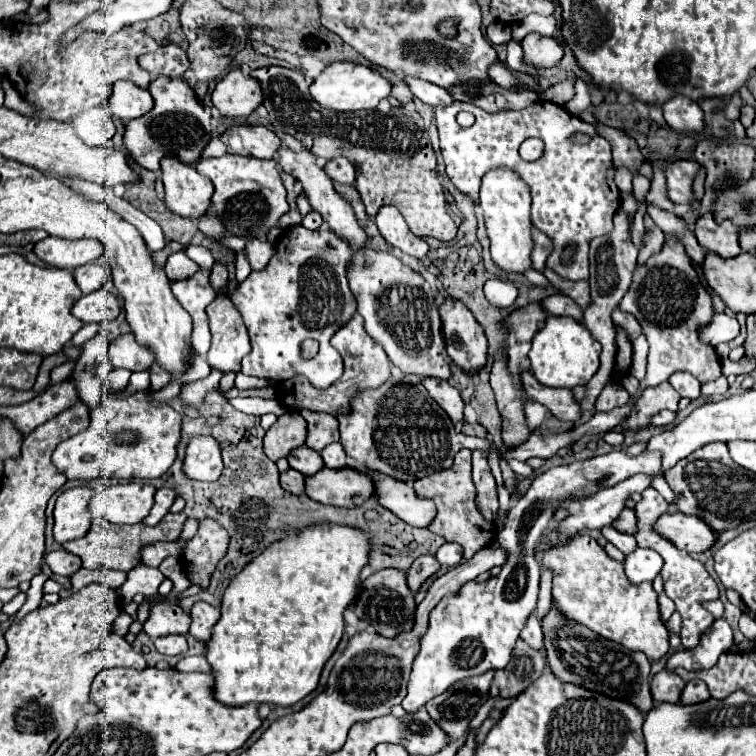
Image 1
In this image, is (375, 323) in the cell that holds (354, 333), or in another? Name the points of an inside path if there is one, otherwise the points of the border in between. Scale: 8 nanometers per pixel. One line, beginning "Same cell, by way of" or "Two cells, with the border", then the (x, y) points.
Two cells, with the border (357, 311), (364, 319), (366, 332), (374, 340), (377, 340), (378, 344), (382, 345), (383, 351), (386, 351), (393, 366)

